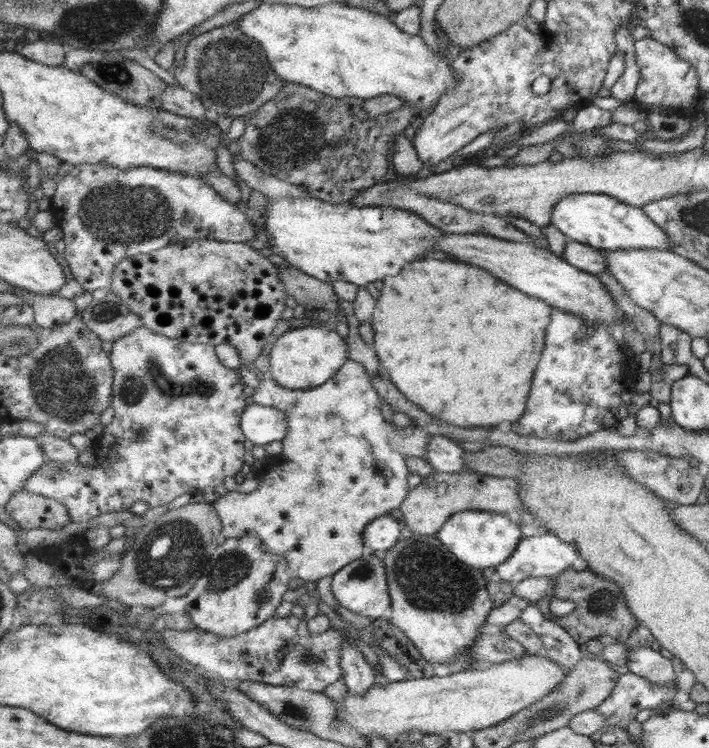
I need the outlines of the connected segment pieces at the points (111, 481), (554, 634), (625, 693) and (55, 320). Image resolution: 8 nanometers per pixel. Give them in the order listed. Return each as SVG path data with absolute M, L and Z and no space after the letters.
M145 326L136 328L133 332L127 334L127 336L118 338L113 342L111 358L113 362L113 369L116 370L115 382L113 386L113 395L111 407L114 409L113 421L104 428L103 436L96 439L97 450L101 451L100 454L104 454L105 450L109 451L109 456L98 455L97 461L93 467L82 465L81 463L73 462L59 462L58 460L50 460L50 463L45 463L37 472L31 475L31 478L27 480L25 490L27 492L33 492L47 496L48 498L59 500L63 503L71 512L72 520L75 522L90 522L108 512L129 511L131 506L135 502L146 503L149 507L163 506L163 504L169 504L173 502L173 499L183 496L183 494L197 494L203 492L205 488L213 488L219 486L219 484L231 484L233 477L241 466L245 464L245 442L247 437L245 432L241 429L242 416L244 410L248 407L247 396L243 392L243 388L246 387L243 378L240 376L239 371L228 368L227 365L221 362L217 357L216 347L210 344L193 344L189 341L182 341L174 339L173 337L163 336L161 333L153 332L153 329Z
M536 604L528 606L521 613L520 620L528 623L528 626L543 641L542 653L554 662L558 662L568 672L583 658L583 646L563 629L562 625L547 618Z
M629 672L621 675L613 692L595 709L610 720L611 726L626 728L639 710L659 710L663 702L672 701L675 692L672 684L655 684Z
M13 287L11 292L21 295L36 313L37 324L45 328L57 328L69 324L80 314L76 304L69 298L57 295L39 295L23 288Z

